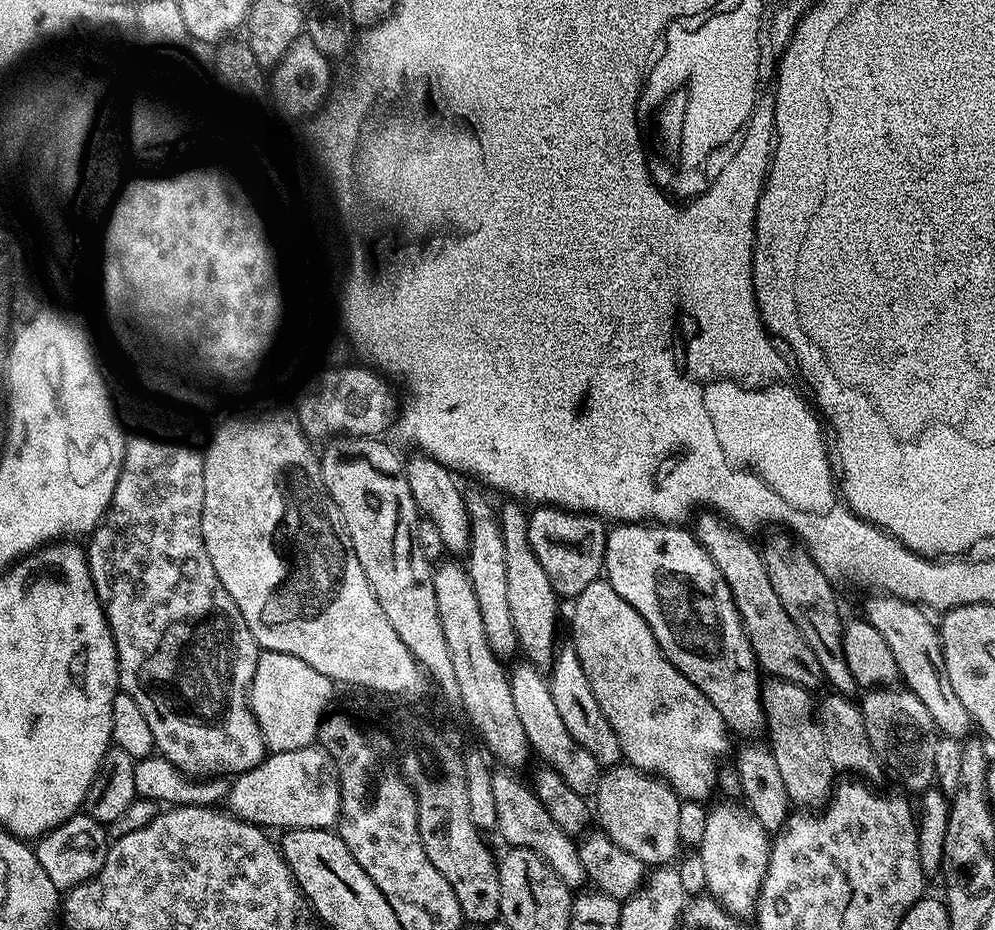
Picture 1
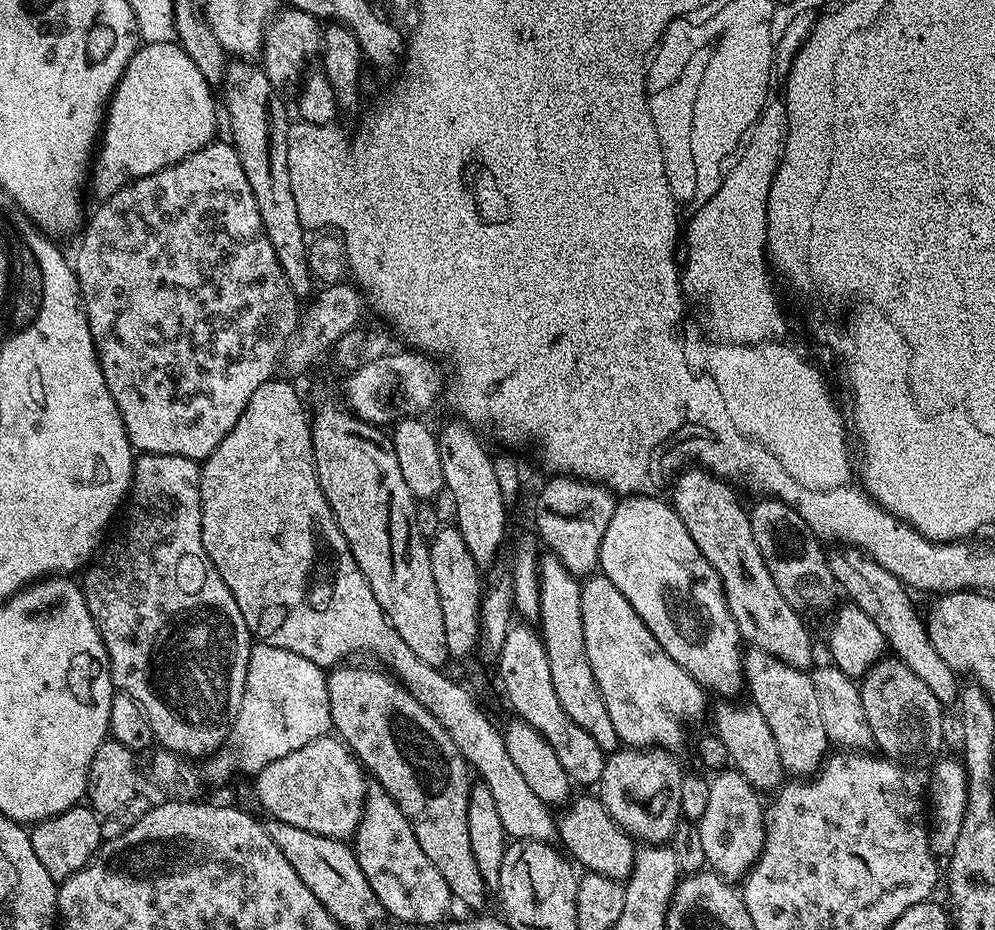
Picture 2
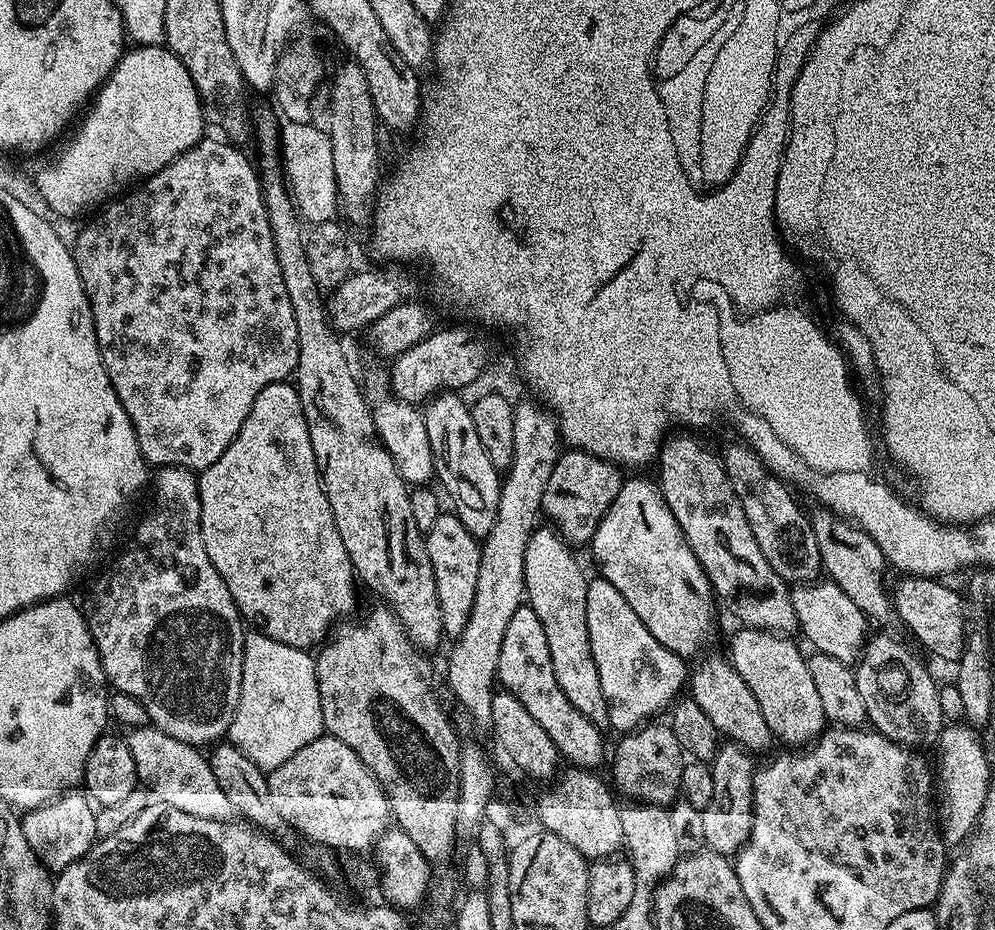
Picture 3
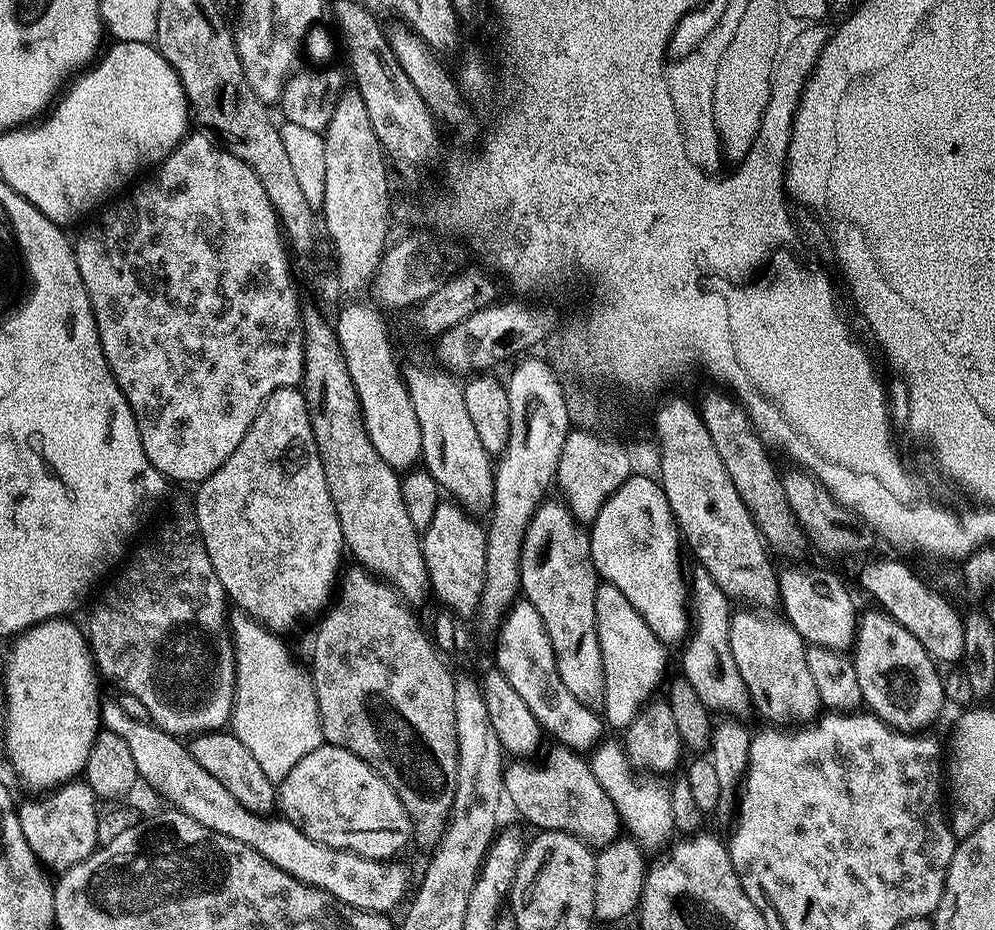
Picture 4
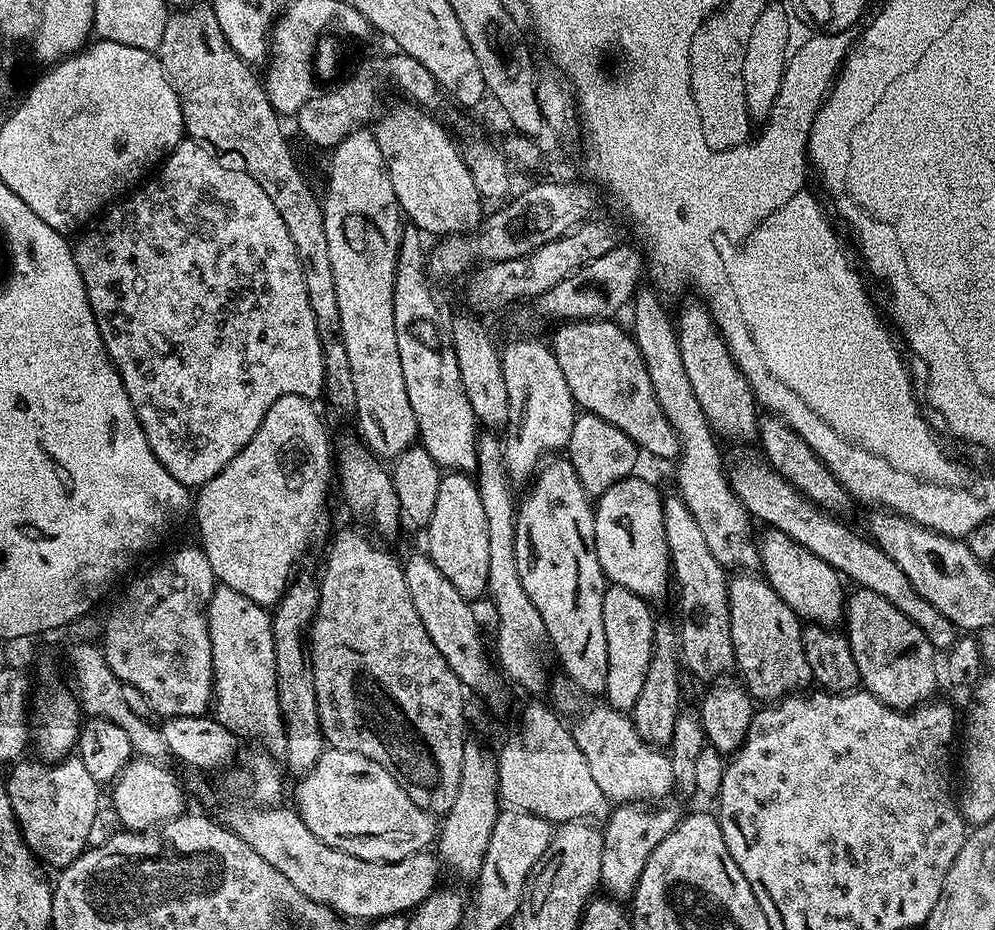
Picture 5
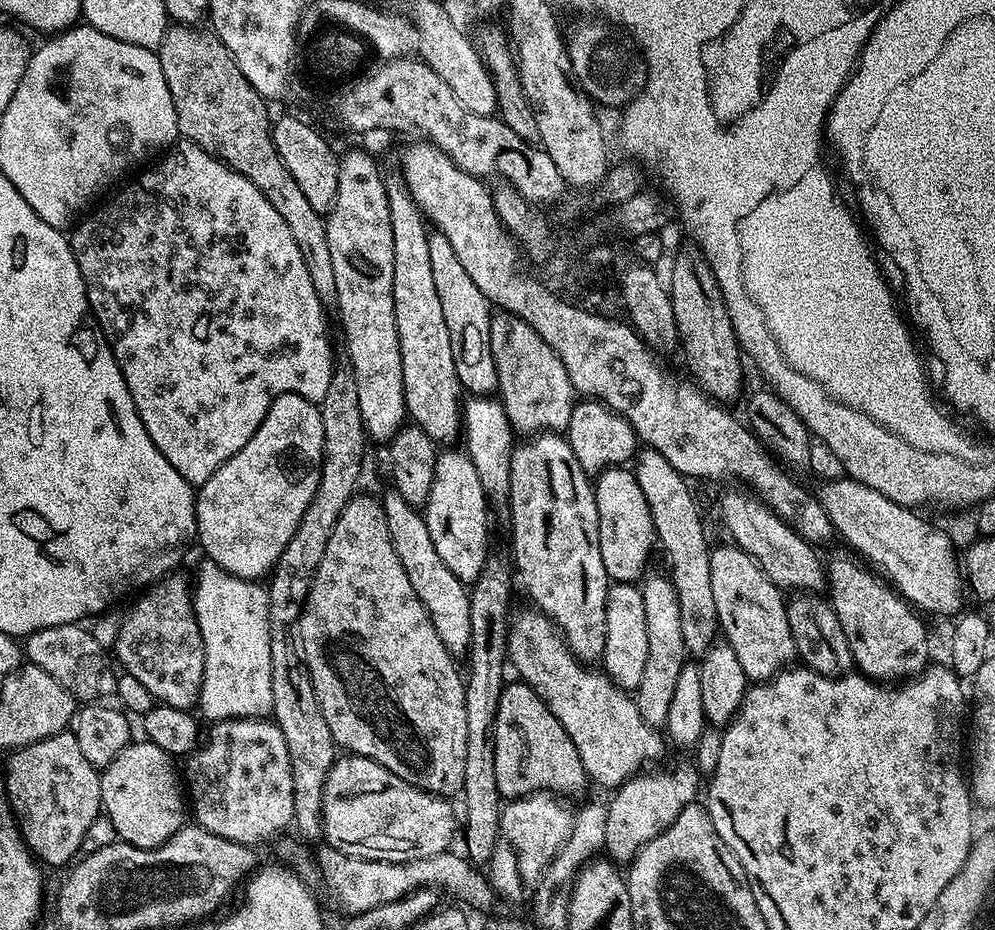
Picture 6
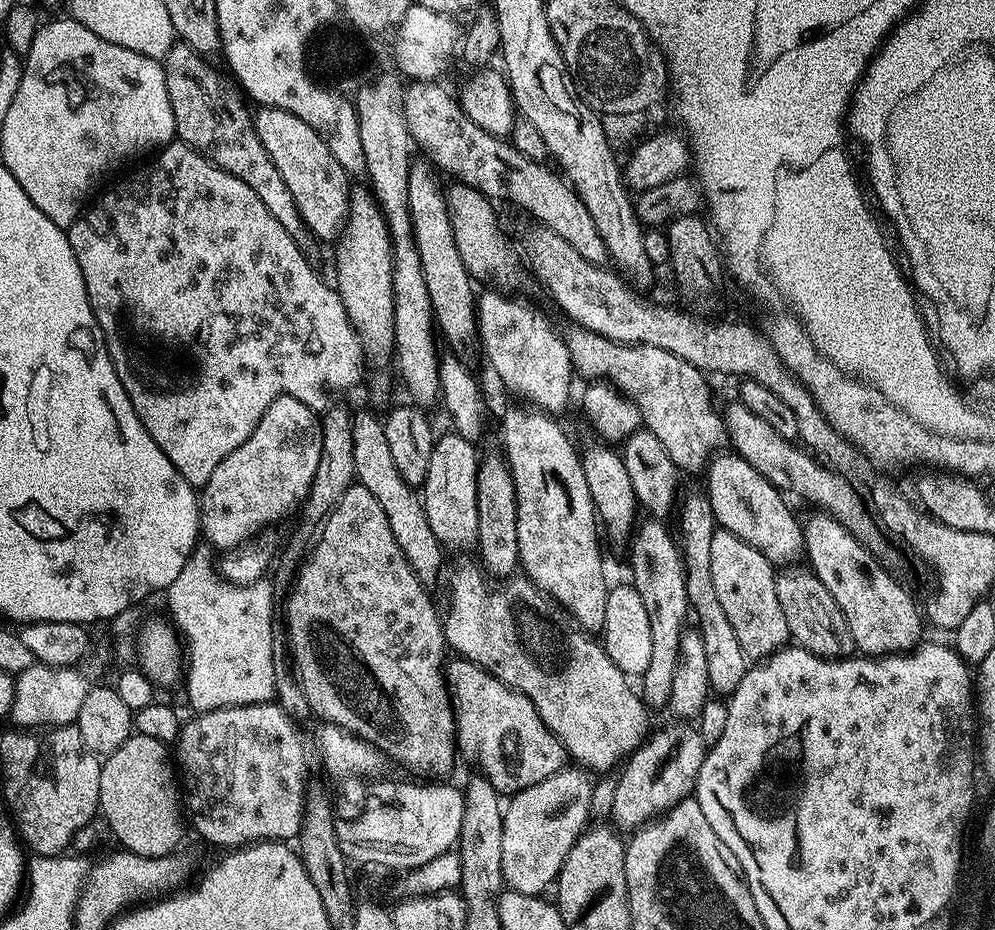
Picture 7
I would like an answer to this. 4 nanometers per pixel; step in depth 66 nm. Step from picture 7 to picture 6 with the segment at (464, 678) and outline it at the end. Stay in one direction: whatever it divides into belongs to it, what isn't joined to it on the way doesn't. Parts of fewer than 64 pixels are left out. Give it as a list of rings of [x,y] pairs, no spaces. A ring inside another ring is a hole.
[[[505,683],[496,710],[496,724],[492,727],[494,778],[501,797],[519,798],[545,790],[565,794],[589,787],[582,758],[578,758],[578,750],[574,750],[574,742],[570,742],[570,734],[562,730],[562,722],[550,714],[546,702],[538,698],[529,684],[515,683]]]

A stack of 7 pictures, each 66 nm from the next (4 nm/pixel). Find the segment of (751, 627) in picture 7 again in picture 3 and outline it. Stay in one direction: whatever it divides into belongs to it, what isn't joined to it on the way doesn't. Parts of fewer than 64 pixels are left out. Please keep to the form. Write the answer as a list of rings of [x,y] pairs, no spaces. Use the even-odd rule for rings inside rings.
[[[741,627],[739,631],[732,636],[730,659],[734,670],[742,674],[742,682],[750,686],[750,694],[758,698],[766,726],[784,746],[811,745],[825,731],[826,721],[805,653],[800,653],[799,646],[787,635],[766,632],[763,628]]]

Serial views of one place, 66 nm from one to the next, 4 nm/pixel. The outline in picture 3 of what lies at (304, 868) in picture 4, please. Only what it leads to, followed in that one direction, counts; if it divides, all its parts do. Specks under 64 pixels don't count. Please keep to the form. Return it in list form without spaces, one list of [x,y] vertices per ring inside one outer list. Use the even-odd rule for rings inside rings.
[[[155,726],[129,728],[126,739],[130,746],[130,754],[134,757],[137,781],[159,803],[174,806],[174,810],[194,814],[197,818],[233,819],[234,811],[230,798],[226,798],[222,786],[218,786],[218,778],[214,778],[214,770],[208,765],[208,756],[200,753],[203,751],[197,745],[170,738],[170,734]]]

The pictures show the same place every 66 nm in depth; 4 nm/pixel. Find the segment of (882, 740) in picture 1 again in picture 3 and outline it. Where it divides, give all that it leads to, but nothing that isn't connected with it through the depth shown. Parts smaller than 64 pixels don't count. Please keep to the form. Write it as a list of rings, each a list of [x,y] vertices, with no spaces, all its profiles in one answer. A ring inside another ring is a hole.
[[[873,635],[864,645],[864,652],[860,655],[854,671],[858,691],[862,694],[862,702],[866,706],[867,723],[875,731],[890,738],[895,744],[913,750],[928,750],[924,748],[930,747],[931,744],[933,747],[939,741],[940,731],[943,730],[946,721],[939,701],[938,681],[936,682],[928,673],[927,666],[898,637]]]

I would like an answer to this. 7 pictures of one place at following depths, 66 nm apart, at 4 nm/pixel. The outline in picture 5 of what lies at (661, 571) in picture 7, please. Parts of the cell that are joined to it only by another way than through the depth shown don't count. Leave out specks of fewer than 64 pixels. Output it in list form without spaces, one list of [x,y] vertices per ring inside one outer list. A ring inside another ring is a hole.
[[[668,620],[659,621],[654,630],[650,666],[646,670],[642,690],[630,710],[634,730],[638,730],[638,734],[647,744],[667,746],[674,734],[674,722],[678,709],[681,707],[681,705],[679,706],[680,672],[682,673],[682,661],[680,658],[680,633],[677,625],[673,621],[672,624]]]

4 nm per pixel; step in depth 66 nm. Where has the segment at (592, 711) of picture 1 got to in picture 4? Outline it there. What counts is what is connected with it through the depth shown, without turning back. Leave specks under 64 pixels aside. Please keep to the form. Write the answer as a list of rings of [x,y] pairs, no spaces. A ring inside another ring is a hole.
[[[545,499],[532,515],[522,542],[520,592],[538,610],[554,646],[558,678],[566,690],[593,710],[604,707],[606,678],[602,670],[602,650],[598,646],[598,626],[594,614],[594,594],[598,577],[592,564],[592,545],[585,525],[572,517],[563,499]]]

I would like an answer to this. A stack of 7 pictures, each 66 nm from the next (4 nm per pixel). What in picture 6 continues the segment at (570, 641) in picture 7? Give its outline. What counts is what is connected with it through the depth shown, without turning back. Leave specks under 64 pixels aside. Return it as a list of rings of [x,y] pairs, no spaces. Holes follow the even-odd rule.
[[[539,610],[520,612],[511,617],[508,625],[507,663],[516,667],[516,672],[523,683],[530,687],[546,702],[550,714],[562,722],[562,730],[570,734],[570,742],[574,742],[574,750],[578,750],[578,758],[582,758],[582,766],[586,770],[589,781],[593,785],[601,784],[607,790],[615,790],[625,784],[632,776],[637,775],[645,767],[644,760],[656,762],[666,748],[666,740],[657,729],[650,727],[638,714],[635,699],[625,689],[619,688],[603,671],[589,666],[574,655],[568,643],[560,634],[560,629],[552,623],[552,619]]]

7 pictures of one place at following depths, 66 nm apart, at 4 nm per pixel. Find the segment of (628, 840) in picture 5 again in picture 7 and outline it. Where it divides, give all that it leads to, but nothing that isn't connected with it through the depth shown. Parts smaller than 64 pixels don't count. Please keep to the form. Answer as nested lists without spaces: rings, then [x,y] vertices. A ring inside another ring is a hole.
[[[688,722],[671,723],[657,732],[655,729],[644,743],[623,761],[610,815],[611,823],[617,829],[642,828],[645,824],[663,817],[679,800],[687,800],[693,795],[698,770],[702,770],[706,745],[700,736],[699,727]]]

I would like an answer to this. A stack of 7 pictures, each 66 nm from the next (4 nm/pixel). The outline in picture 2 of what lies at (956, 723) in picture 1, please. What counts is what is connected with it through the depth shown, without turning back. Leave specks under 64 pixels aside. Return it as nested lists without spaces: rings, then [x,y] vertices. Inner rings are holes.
[[[832,546],[827,549],[829,568],[832,571],[835,583],[841,593],[845,592],[847,599],[867,614],[874,621],[874,626],[882,630],[885,645],[890,649],[891,655],[901,660],[938,698],[941,704],[952,706],[958,700],[957,673],[946,666],[946,661],[934,650],[934,642],[930,642],[928,626],[925,617],[912,605],[909,589],[890,570],[878,566],[867,552],[851,546]]]

